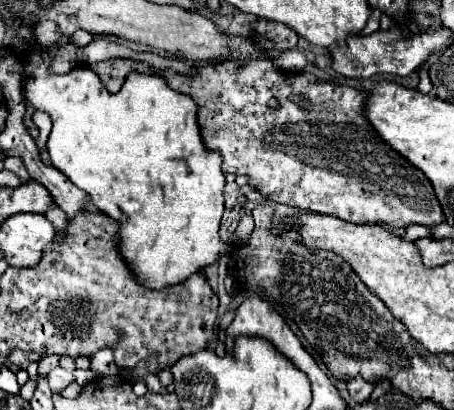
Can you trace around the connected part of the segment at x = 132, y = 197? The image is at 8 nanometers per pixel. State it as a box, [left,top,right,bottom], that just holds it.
[22,48,226,288]

